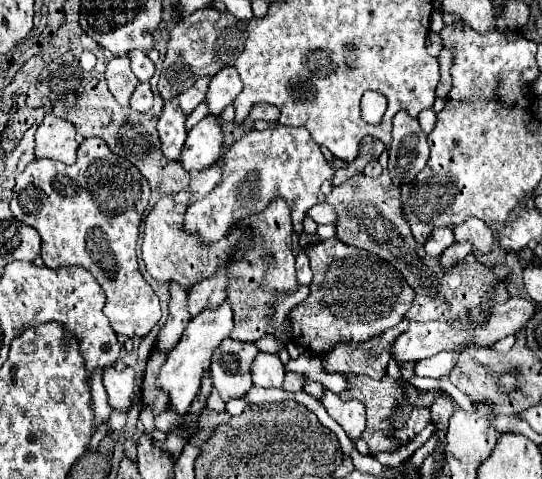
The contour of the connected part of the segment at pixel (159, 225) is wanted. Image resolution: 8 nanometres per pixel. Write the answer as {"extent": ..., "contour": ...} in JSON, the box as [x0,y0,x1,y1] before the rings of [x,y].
{"extent":[141,193,241,289],"contour":[[[175,193],[163,195],[155,203],[151,213],[145,217],[145,231],[143,231],[143,245],[141,245],[143,261],[147,265],[147,271],[157,281],[177,281],[179,285],[189,289],[191,285],[199,283],[201,279],[213,275],[213,271],[223,265],[227,249],[237,247],[241,233],[237,231],[239,225],[233,225],[233,229],[229,229],[229,233],[221,241],[217,241],[217,245],[209,245],[209,249],[205,249],[205,245],[201,245],[201,241],[197,241],[197,237],[189,237],[185,233],[187,207],[177,205],[173,201],[173,197],[175,197]]]}

